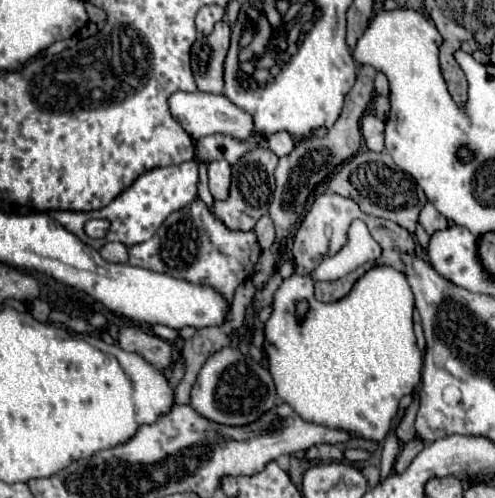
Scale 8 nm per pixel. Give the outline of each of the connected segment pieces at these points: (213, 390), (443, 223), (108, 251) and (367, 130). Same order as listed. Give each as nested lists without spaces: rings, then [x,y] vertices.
[[[225,347],[211,355],[199,371],[191,389],[191,407],[205,419],[221,425],[243,427],[255,423],[263,413],[275,407],[275,385],[271,373],[249,355]]]
[[[425,203],[425,207],[419,213],[419,223],[425,227],[425,231],[431,235],[435,229],[445,229],[449,225],[449,221],[431,205]]]
[[[105,243],[99,249],[101,257],[111,263],[127,263],[127,247],[123,243]]]
[[[363,115],[361,117],[361,133],[363,133],[363,139],[365,139],[365,147],[369,151],[383,151],[383,129],[385,129],[385,123],[377,117],[377,115]]]

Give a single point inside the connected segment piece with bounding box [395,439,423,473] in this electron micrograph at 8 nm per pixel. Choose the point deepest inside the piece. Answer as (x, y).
(413, 447)

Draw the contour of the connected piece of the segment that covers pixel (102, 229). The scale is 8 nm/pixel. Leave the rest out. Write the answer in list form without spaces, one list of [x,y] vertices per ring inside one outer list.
[[[91,219],[85,224],[85,232],[88,236],[95,239],[103,238],[110,227],[109,221],[106,219]]]

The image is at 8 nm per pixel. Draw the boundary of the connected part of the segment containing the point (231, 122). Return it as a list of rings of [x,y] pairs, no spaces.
[[[205,91],[173,93],[169,107],[171,107],[171,115],[195,139],[207,137],[207,135],[229,135],[237,141],[247,141],[251,135],[255,135],[253,117],[241,107],[237,107],[235,103],[231,103],[225,95],[215,95],[215,93],[205,93]]]

